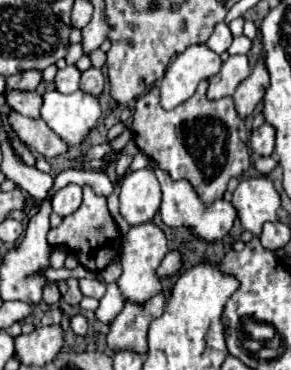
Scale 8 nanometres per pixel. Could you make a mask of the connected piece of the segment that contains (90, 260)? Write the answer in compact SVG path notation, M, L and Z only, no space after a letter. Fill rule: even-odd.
M83 186L83 204L79 206L77 212L73 212L71 216L65 216L57 228L49 230L49 244L65 246L65 250L77 256L81 266L99 274L111 264L111 260L119 258L123 236L107 210L107 200L103 196L97 196L89 186Z

